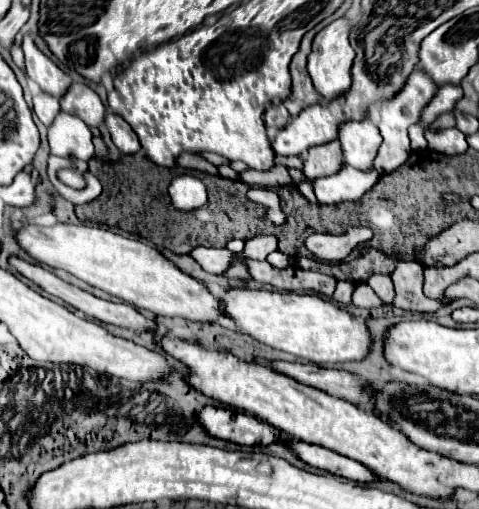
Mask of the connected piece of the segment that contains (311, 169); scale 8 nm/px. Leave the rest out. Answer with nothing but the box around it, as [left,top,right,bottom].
[297,140,343,202]

